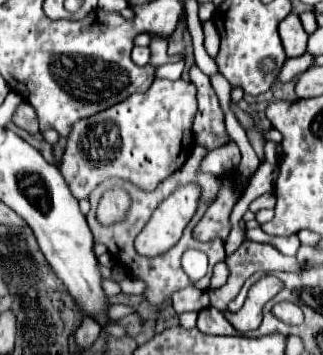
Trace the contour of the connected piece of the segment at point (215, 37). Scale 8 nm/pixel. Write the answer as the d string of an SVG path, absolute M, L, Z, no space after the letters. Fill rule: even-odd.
M212 19L203 22L203 32L205 32L205 50L209 56L215 58L219 50L219 32Z

